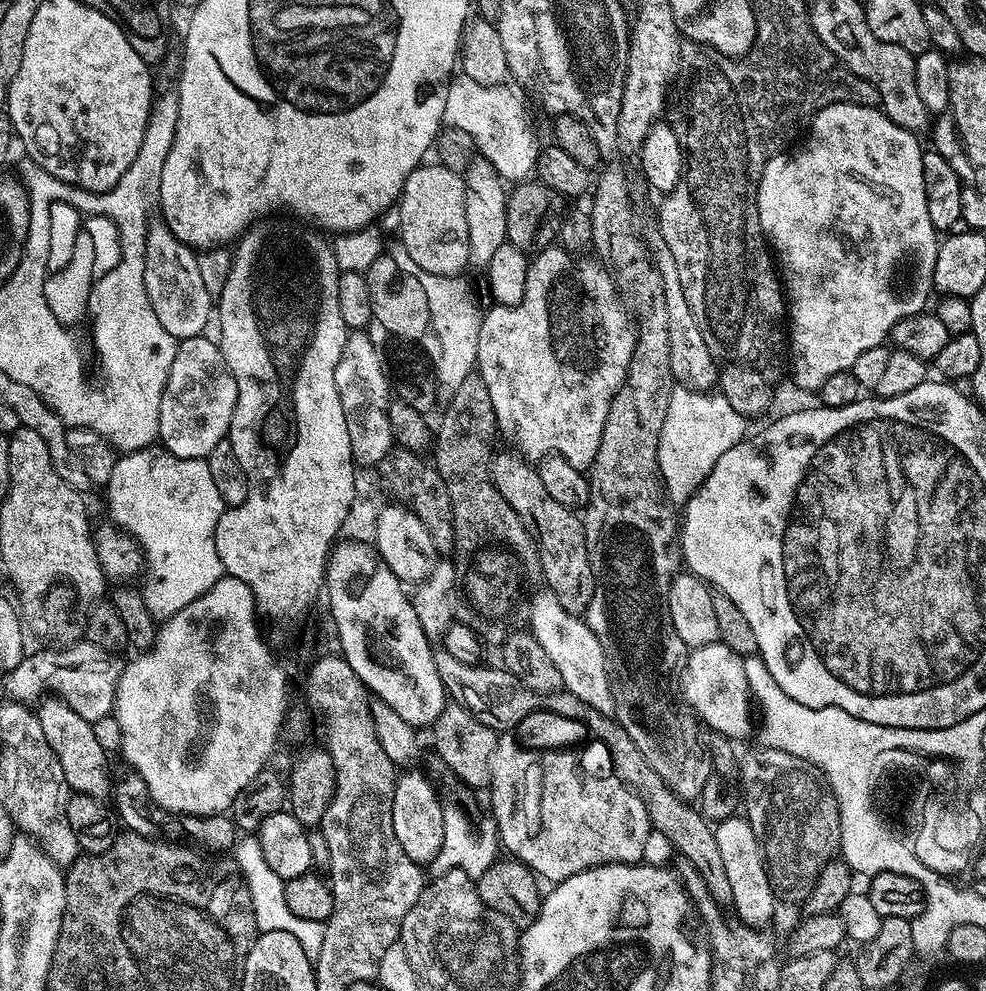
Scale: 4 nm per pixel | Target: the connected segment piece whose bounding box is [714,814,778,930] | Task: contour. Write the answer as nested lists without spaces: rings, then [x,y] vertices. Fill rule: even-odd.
[[[737,814],[719,821],[714,831],[718,838],[718,850],[722,853],[722,862],[726,866],[726,875],[730,881],[731,907],[736,908],[735,917],[751,928],[767,929],[772,915],[776,912],[778,901],[768,884],[768,871],[764,867],[764,855],[758,838],[743,815]]]

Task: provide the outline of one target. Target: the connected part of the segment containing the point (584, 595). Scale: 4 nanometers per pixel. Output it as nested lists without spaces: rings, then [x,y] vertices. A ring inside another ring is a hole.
[[[497,451],[493,455],[490,461],[492,485],[498,494],[502,494],[502,498],[506,498],[506,502],[510,502],[514,514],[518,514],[518,518],[536,537],[536,549],[540,552],[543,583],[547,591],[552,592],[570,614],[580,616],[587,613],[590,598],[594,598],[594,570],[590,570],[583,519],[573,509],[550,498],[549,491],[542,486],[537,469],[519,451],[511,451]]]

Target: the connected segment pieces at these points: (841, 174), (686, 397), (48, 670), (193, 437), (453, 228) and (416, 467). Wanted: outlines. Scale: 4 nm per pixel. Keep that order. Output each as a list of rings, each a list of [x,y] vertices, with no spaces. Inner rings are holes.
[[[857,104],[826,106],[817,116],[812,117],[807,132],[803,137],[805,140],[801,148],[793,147],[791,150],[779,152],[766,162],[758,186],[756,205],[760,229],[764,232],[764,239],[768,241],[775,259],[779,261],[778,272],[782,277],[782,287],[786,293],[786,320],[790,325],[790,376],[792,372],[792,380],[798,387],[815,393],[824,385],[826,378],[849,371],[863,352],[884,344],[889,339],[893,326],[900,320],[900,312],[908,312],[908,308],[916,308],[916,304],[920,304],[920,296],[912,296],[912,300],[896,300],[896,296],[892,296],[890,287],[892,268],[904,263],[906,258],[928,256],[928,272],[934,274],[932,239],[937,237],[938,233],[930,222],[930,214],[926,211],[926,186],[922,182],[922,158],[925,149],[920,148],[915,133],[902,130],[900,126],[890,122],[888,115],[879,107],[867,108]]]
[[[676,386],[670,394],[670,406],[666,406],[666,422],[662,422],[662,434],[658,438],[658,466],[664,490],[676,506],[687,504],[689,496],[706,482],[718,458],[746,436],[745,416],[738,414],[724,396],[708,395],[712,394],[694,387]]]
[[[87,642],[49,648],[52,648],[49,652],[25,655],[18,666],[7,669],[8,692],[12,695],[9,697],[16,702],[32,702],[32,699],[35,701],[44,694],[44,688],[49,688],[49,693],[65,700],[74,710],[74,714],[82,714],[82,718],[95,722],[113,715],[116,687],[122,671],[121,657]]]
[[[201,334],[177,343],[174,362],[162,390],[162,406],[158,406],[159,443],[165,452],[178,458],[207,458],[210,450],[227,437],[238,398],[234,374],[230,374],[219,343],[206,337]]]
[[[439,162],[421,163],[419,168],[415,168],[406,178],[404,191],[400,193],[398,209],[400,208],[400,240],[404,243],[404,252],[417,264],[415,267],[421,273],[430,276],[460,276],[468,268],[468,227],[466,226],[466,202],[464,201],[464,177],[461,173],[442,167]]]
[[[393,446],[380,463],[383,467],[382,482],[393,501],[403,504],[405,508],[418,514],[418,518],[422,518],[422,524],[426,526],[426,530],[430,530],[430,538],[437,553],[448,558],[452,556],[454,550],[454,522],[450,510],[450,494],[446,494],[446,482],[442,482],[435,463],[431,459],[423,460],[424,458],[421,453],[412,452],[409,448]]]

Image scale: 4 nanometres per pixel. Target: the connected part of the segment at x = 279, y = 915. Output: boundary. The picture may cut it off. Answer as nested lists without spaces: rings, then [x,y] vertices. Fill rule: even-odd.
[[[252,834],[241,835],[234,845],[234,858],[244,874],[244,880],[248,883],[248,889],[254,902],[257,929],[260,932],[286,930],[286,934],[294,934],[294,938],[298,938],[298,943],[302,945],[302,950],[306,950],[308,956],[315,958],[322,950],[324,924],[298,918],[298,914],[294,914],[290,906],[286,906],[286,894],[284,893],[286,882],[278,878],[278,874],[270,868],[270,862],[266,862],[259,839]]]

